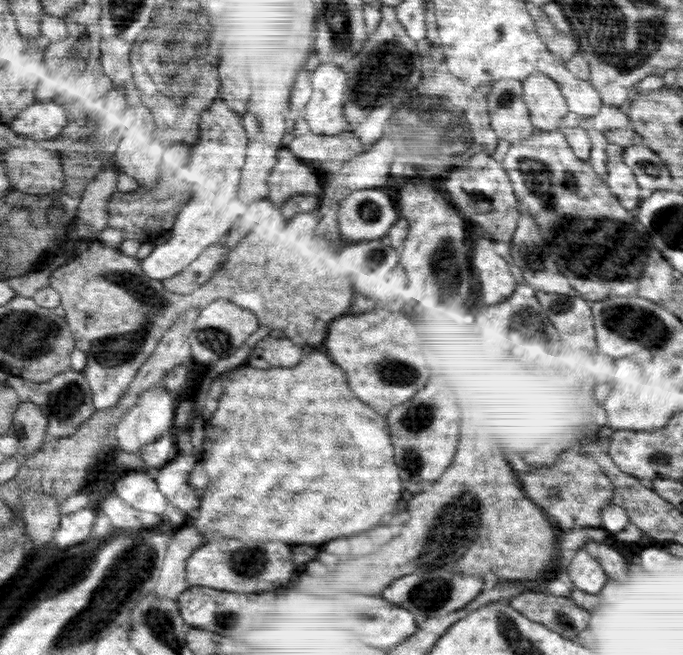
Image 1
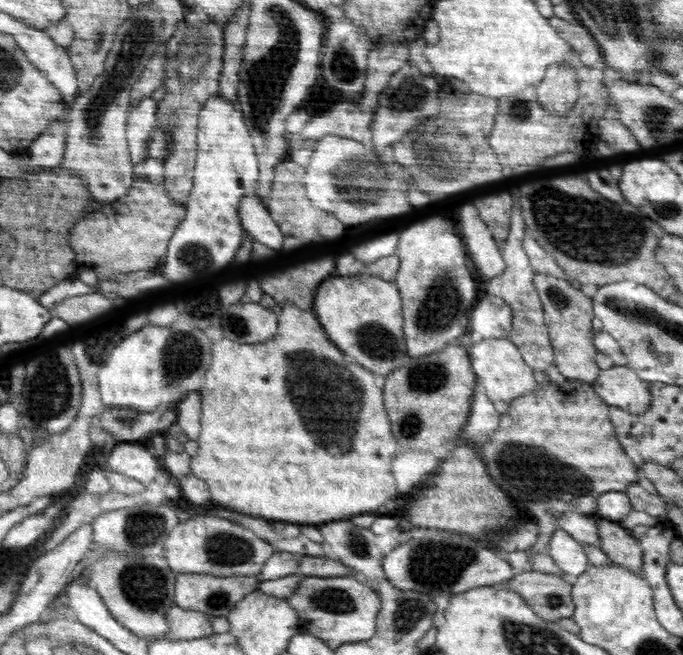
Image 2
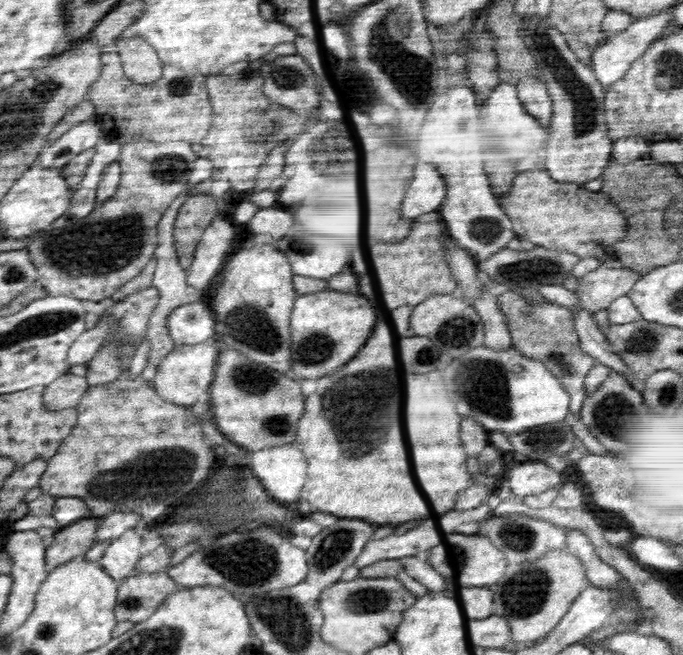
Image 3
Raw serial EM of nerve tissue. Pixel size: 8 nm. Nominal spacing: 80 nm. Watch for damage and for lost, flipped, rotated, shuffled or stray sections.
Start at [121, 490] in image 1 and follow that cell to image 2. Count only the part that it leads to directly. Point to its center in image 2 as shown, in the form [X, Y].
[139, 462]

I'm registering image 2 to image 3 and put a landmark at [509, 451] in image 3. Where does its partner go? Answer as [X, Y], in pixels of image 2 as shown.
[157, 431]

